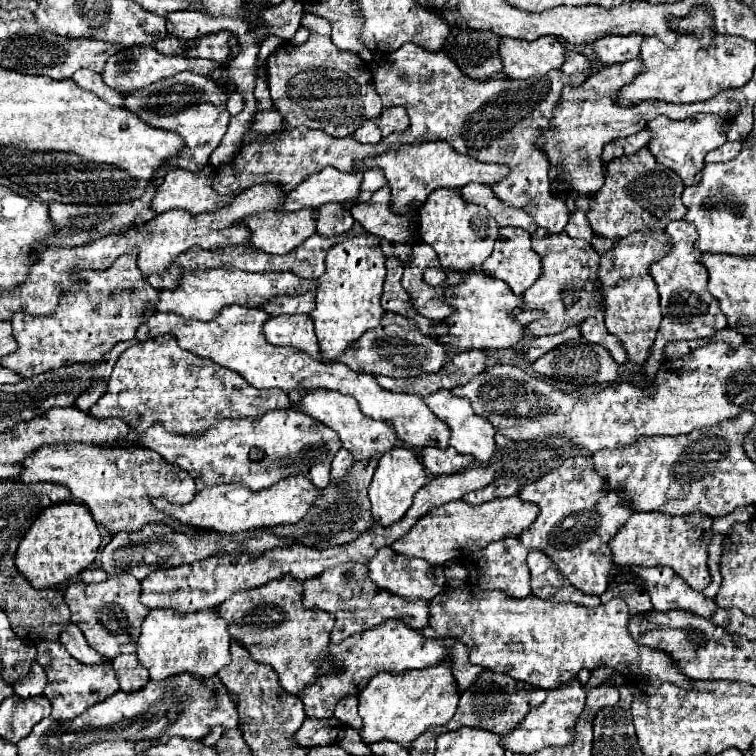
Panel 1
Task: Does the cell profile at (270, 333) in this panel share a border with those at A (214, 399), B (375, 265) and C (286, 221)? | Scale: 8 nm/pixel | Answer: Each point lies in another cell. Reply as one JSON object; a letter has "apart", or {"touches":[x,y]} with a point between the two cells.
{"A":"apart","B":{"touches":[316,337]},"C":"apart"}

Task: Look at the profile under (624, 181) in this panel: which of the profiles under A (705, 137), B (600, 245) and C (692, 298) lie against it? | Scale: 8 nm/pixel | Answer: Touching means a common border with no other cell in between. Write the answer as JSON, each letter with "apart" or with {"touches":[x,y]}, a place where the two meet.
{"A":{"touches":[666,166]},"B":{"touches":[604,236]},"C":{"touches":[671,221]}}

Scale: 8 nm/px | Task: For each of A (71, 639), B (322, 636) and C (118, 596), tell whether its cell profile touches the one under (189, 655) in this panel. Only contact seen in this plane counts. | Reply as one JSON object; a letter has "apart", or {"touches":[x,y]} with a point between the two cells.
{"A":"apart","B":{"touches":[226,623]},"C":{"touches":[141,625]}}

